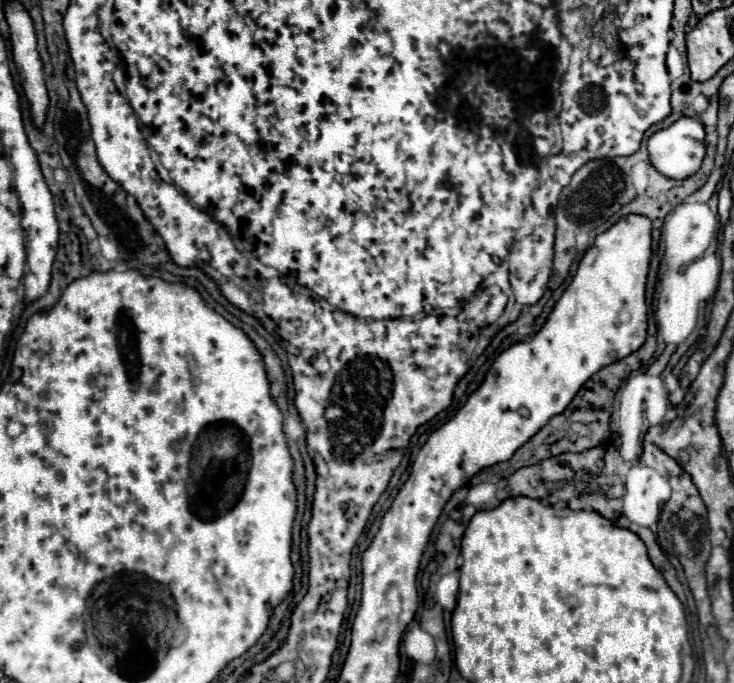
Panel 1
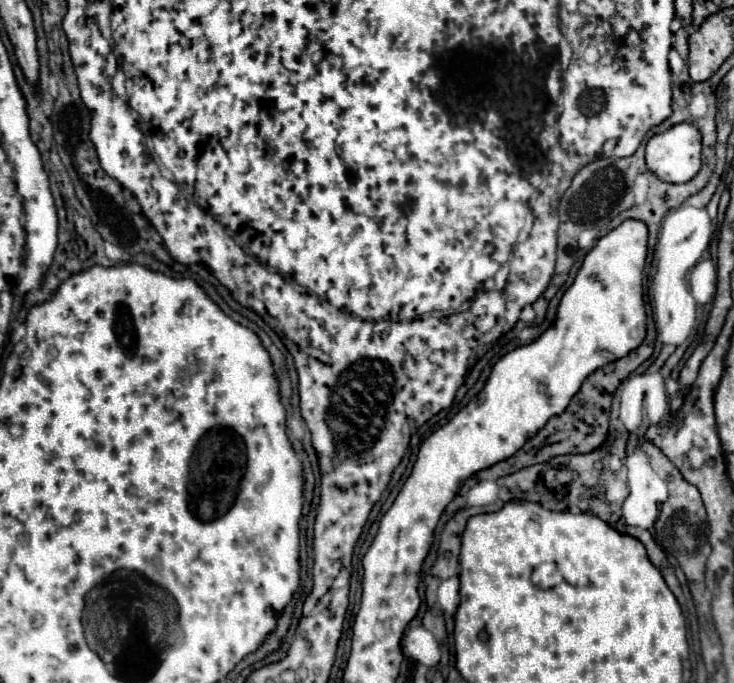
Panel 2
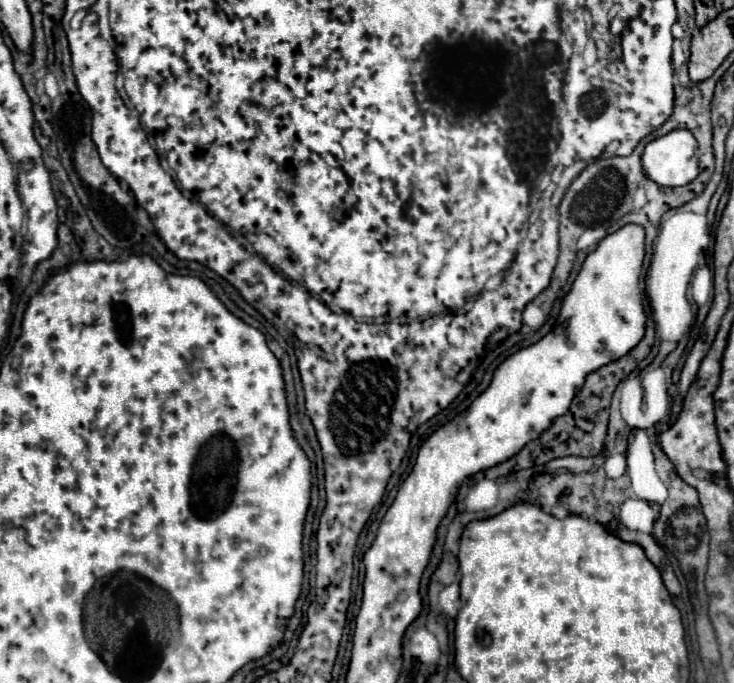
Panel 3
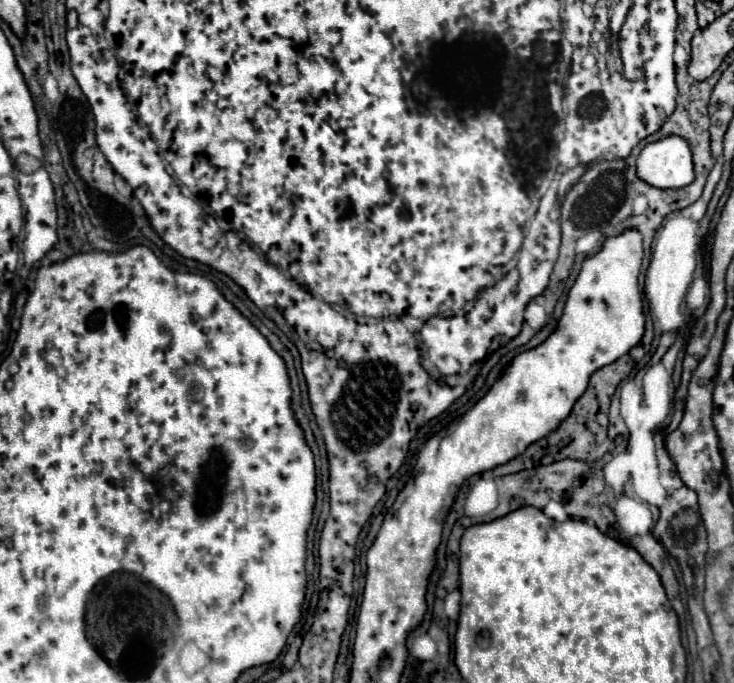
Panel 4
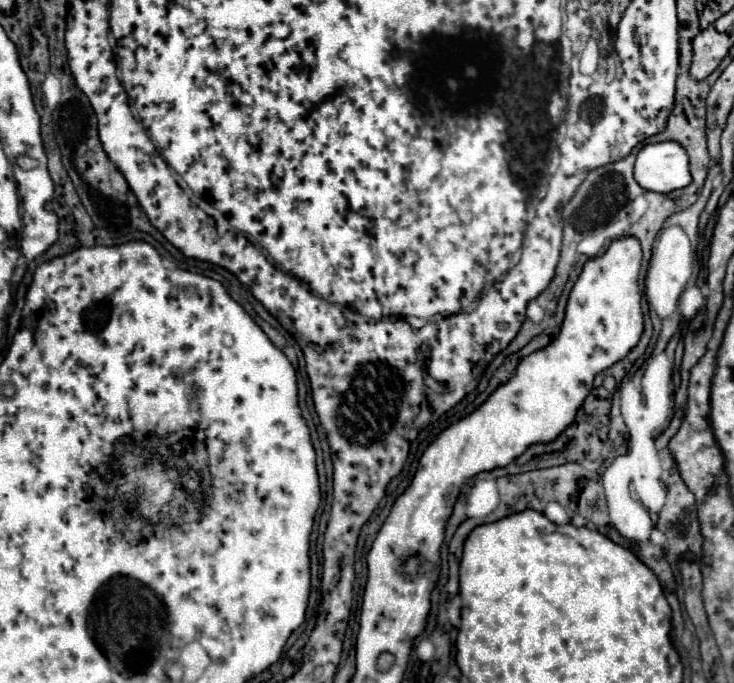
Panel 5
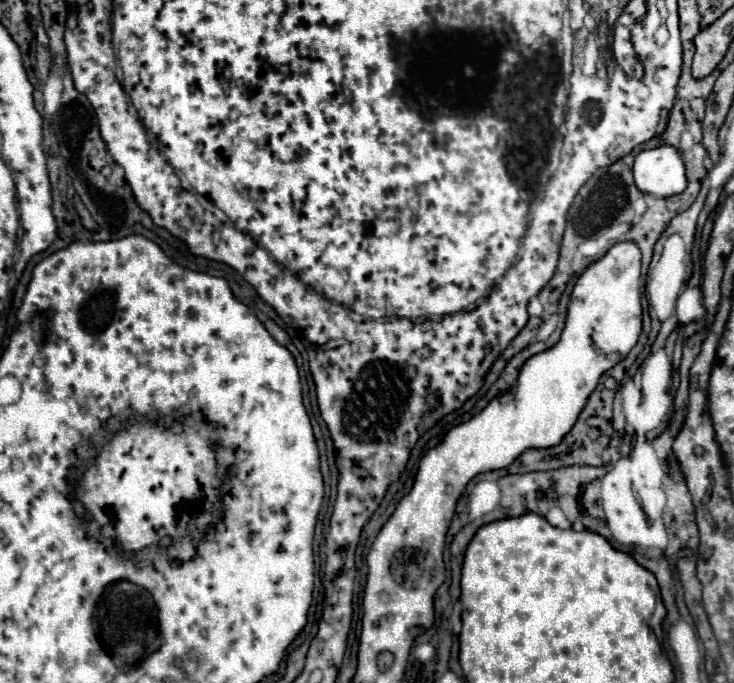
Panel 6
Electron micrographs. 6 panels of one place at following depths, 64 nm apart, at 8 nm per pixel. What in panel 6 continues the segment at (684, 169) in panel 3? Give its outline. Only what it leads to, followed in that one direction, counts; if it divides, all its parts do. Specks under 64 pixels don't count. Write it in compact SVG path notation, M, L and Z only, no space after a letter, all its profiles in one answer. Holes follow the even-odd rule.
M672 146L642 150L634 160L634 182L644 194L668 198L686 188L684 162Z

